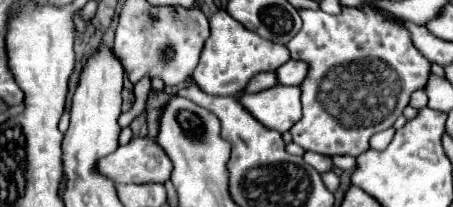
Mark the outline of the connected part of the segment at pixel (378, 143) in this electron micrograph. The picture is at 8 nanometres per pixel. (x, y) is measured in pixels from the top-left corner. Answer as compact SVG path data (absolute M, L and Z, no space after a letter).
M388 128L388 130L382 130L382 132L378 132L378 134L374 134L372 138L370 138L370 148L374 148L374 150L384 150L388 144L390 144L390 140L394 138L394 128Z

